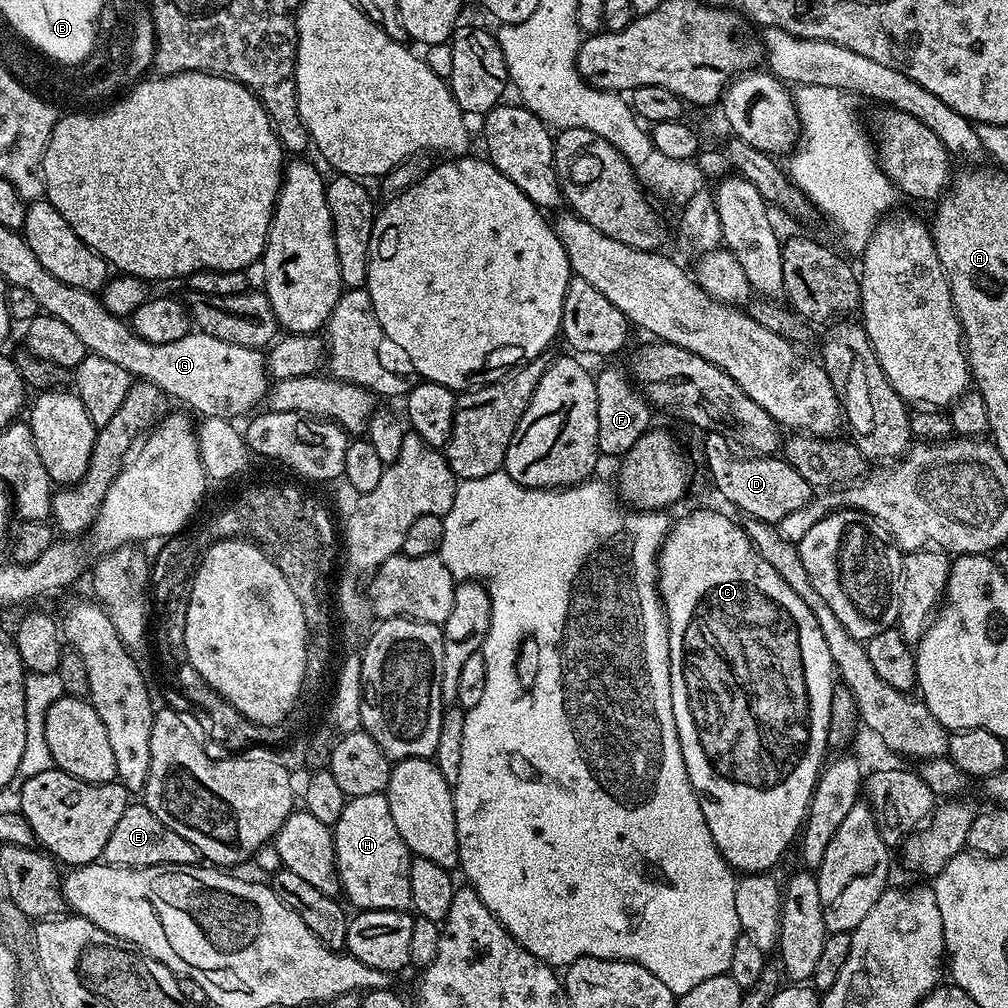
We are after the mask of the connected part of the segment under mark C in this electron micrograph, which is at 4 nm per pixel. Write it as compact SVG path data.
M692 512L671 525L667 539L660 548L658 557L658 587L660 600L664 604L664 617L668 619L668 641L670 642L670 698L674 710L674 722L678 730L678 742L682 758L686 762L686 774L700 800L700 809L710 826L710 834L718 846L720 856L740 874L749 872L768 872L784 856L788 847L793 847L808 815L812 791L816 789L816 777L825 763L824 751L829 751L828 719L831 710L831 692L834 687L834 669L830 650L826 650L826 638L818 630L818 618L782 582L782 574L758 554L739 523L735 524L728 516L720 512Z

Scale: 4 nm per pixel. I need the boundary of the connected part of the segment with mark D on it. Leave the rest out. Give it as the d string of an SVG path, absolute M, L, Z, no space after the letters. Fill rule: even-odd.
M709 432L703 438L704 460L708 463L708 472L712 475L717 490L738 511L745 512L745 517L776 524L786 518L786 514L802 510L802 506L806 506L808 501L813 499L814 490L806 482L806 478L802 478L802 474L798 474L798 470L794 470L794 466L790 466L788 461L779 455L741 454L721 432Z

